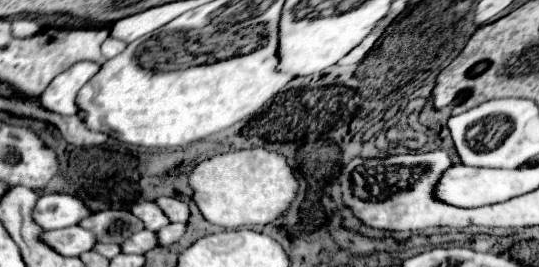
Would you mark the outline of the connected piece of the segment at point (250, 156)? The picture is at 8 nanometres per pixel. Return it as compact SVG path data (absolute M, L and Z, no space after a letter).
M263 147L215 155L193 169L189 183L203 217L225 229L267 225L281 217L281 213L285 213L293 203L293 197L297 197L295 169L281 153Z

